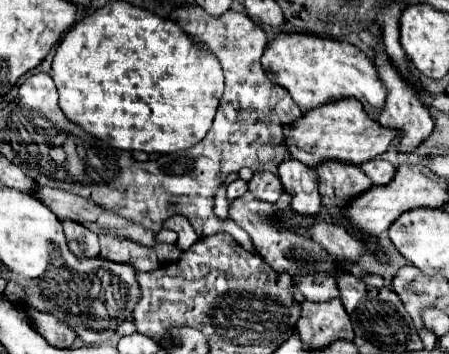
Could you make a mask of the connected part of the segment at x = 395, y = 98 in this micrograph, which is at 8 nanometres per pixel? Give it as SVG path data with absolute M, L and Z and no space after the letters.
M379 39L379 49L377 49L377 59L375 59L375 65L377 65L377 71L381 75L381 81L383 85L387 87L387 105L383 109L383 113L379 115L379 125L385 125L385 127L391 127L391 129L399 129L401 131L401 139L399 139L399 151L401 153L411 153L419 143L423 143L431 133L433 133L433 119L429 115L429 109L423 105L421 101L421 95L417 95L417 91L407 85L401 75L395 71L395 67L391 65L389 57L385 55L385 51L381 49L381 39Z

